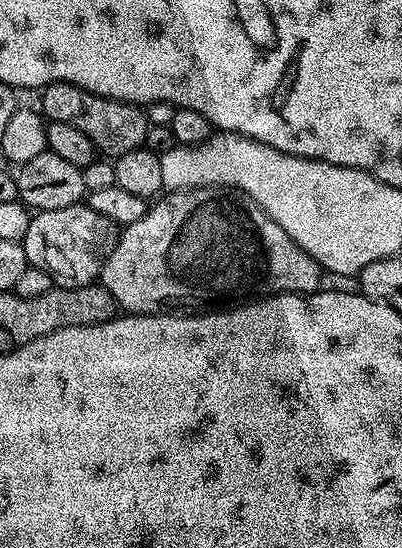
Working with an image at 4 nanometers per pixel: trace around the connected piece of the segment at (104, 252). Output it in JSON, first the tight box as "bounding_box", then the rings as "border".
{"bounding_box":[22,203,119,289],"border":[[[79,203],[72,207],[60,207],[56,211],[38,211],[31,216],[28,223],[28,235],[24,235],[22,246],[26,252],[27,266],[48,271],[51,282],[60,289],[79,289],[85,285],[95,284],[99,280],[102,264],[114,249],[118,241],[119,230],[114,222],[104,215],[92,211],[88,203]]]}

